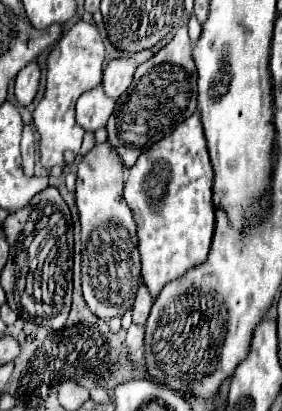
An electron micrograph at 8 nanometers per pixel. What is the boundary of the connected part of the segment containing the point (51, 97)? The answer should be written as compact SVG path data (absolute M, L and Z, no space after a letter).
M76 22L54 46L48 56L48 78L46 78L46 94L38 102L32 114L32 122L36 133L39 133L39 156L44 168L62 166L66 168L66 160L62 156L64 150L80 152L84 128L76 124L74 104L86 92L96 88L102 82L102 62L104 62L104 44L98 28L88 22Z

